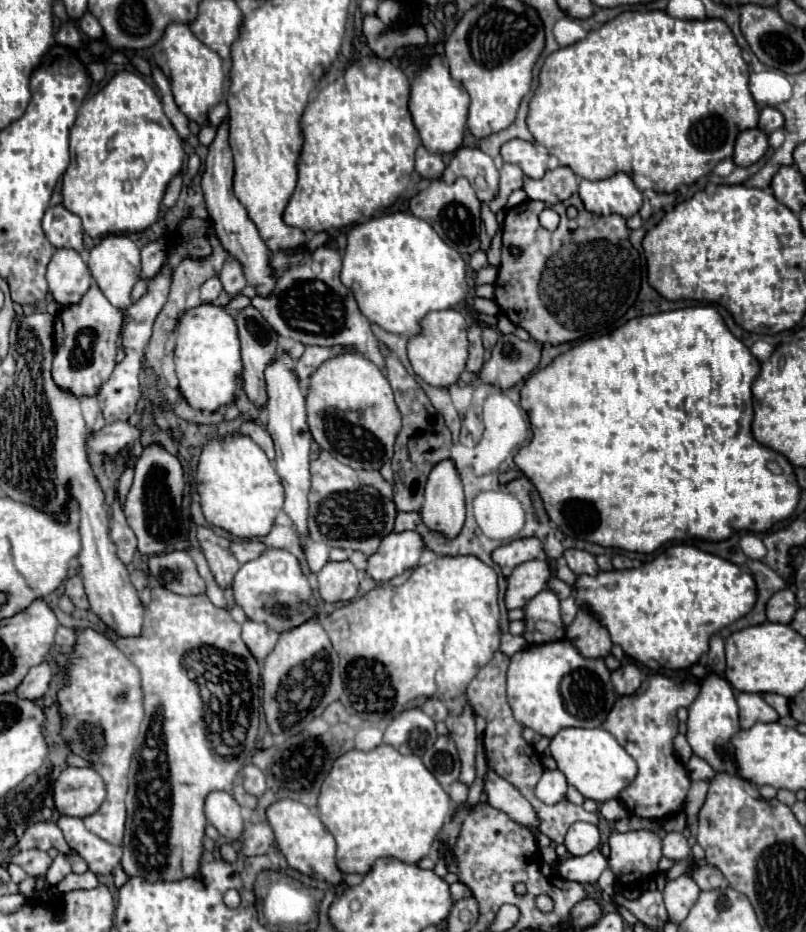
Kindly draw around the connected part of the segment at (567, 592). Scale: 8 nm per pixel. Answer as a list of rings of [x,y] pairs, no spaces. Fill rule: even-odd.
[[[554,575],[548,579],[548,589],[550,589],[552,593],[556,593],[558,599],[566,599],[566,597],[572,595],[572,589],[570,589],[564,581],[560,581],[558,577],[554,577]]]

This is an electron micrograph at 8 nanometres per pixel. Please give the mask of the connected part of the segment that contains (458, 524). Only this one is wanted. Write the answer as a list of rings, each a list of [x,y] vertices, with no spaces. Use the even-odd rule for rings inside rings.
[[[442,461],[432,469],[420,515],[428,529],[442,533],[446,539],[456,539],[462,531],[466,515],[464,491],[452,461]]]

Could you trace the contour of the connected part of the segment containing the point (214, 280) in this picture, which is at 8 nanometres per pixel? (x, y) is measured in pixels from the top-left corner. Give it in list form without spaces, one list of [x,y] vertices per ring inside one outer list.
[[[210,277],[206,283],[202,283],[200,287],[200,297],[204,303],[212,303],[218,295],[222,293],[222,283],[218,277]]]

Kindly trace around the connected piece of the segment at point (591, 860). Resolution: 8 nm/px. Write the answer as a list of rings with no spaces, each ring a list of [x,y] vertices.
[[[594,849],[592,853],[588,853],[584,857],[558,859],[554,869],[562,879],[578,881],[578,883],[594,883],[594,881],[598,881],[598,877],[606,869],[606,865],[608,865],[606,857],[598,849]]]

